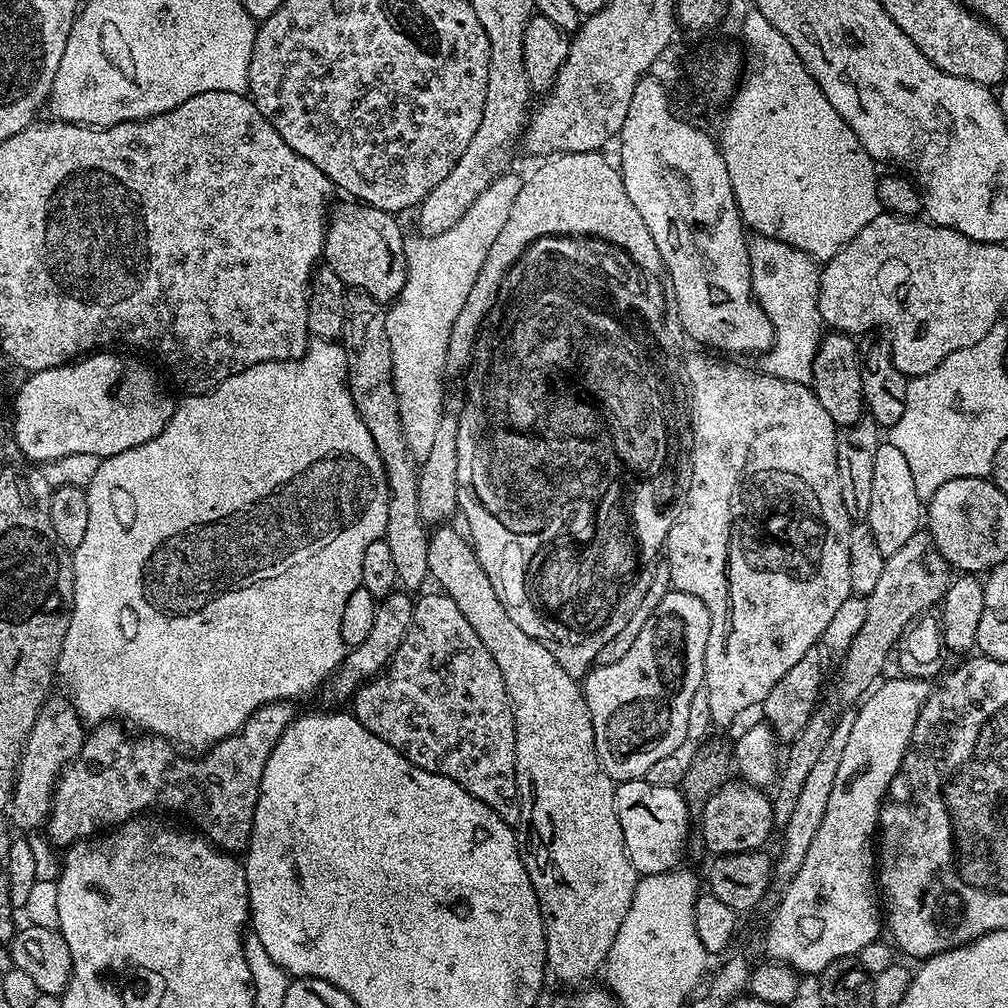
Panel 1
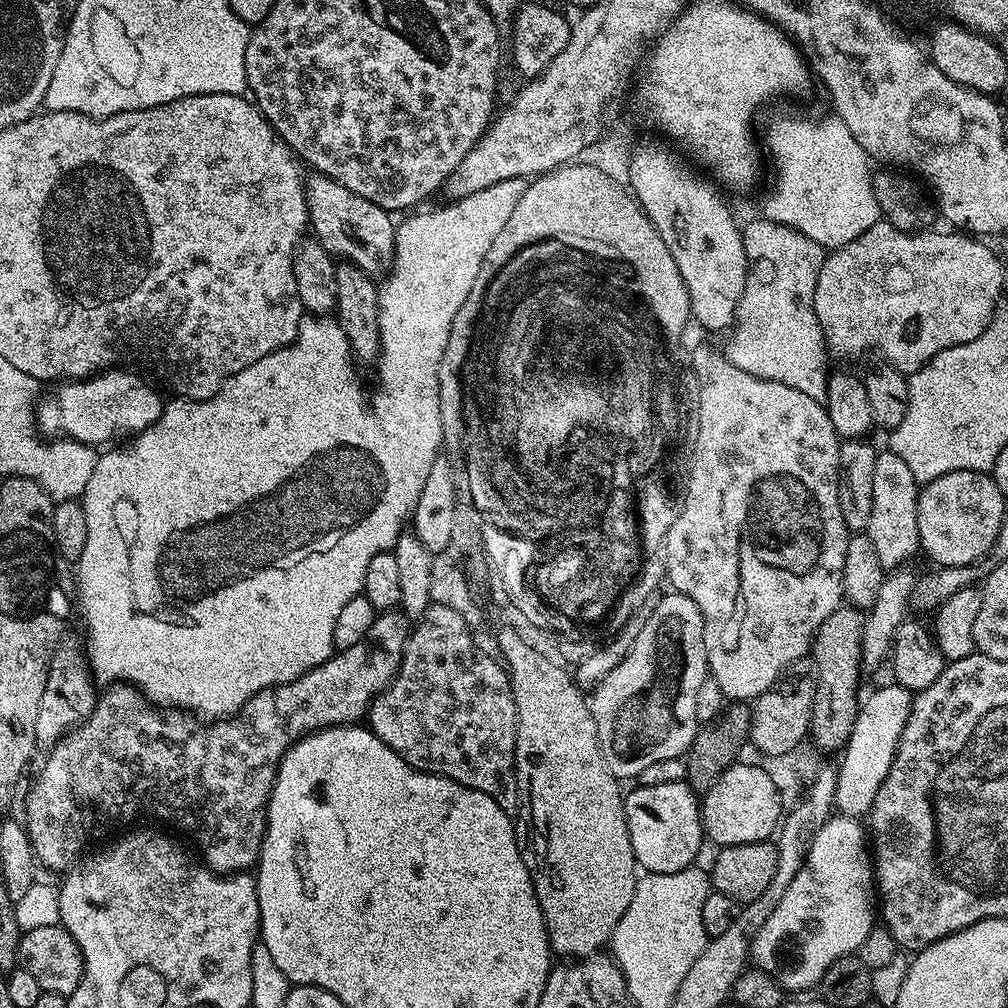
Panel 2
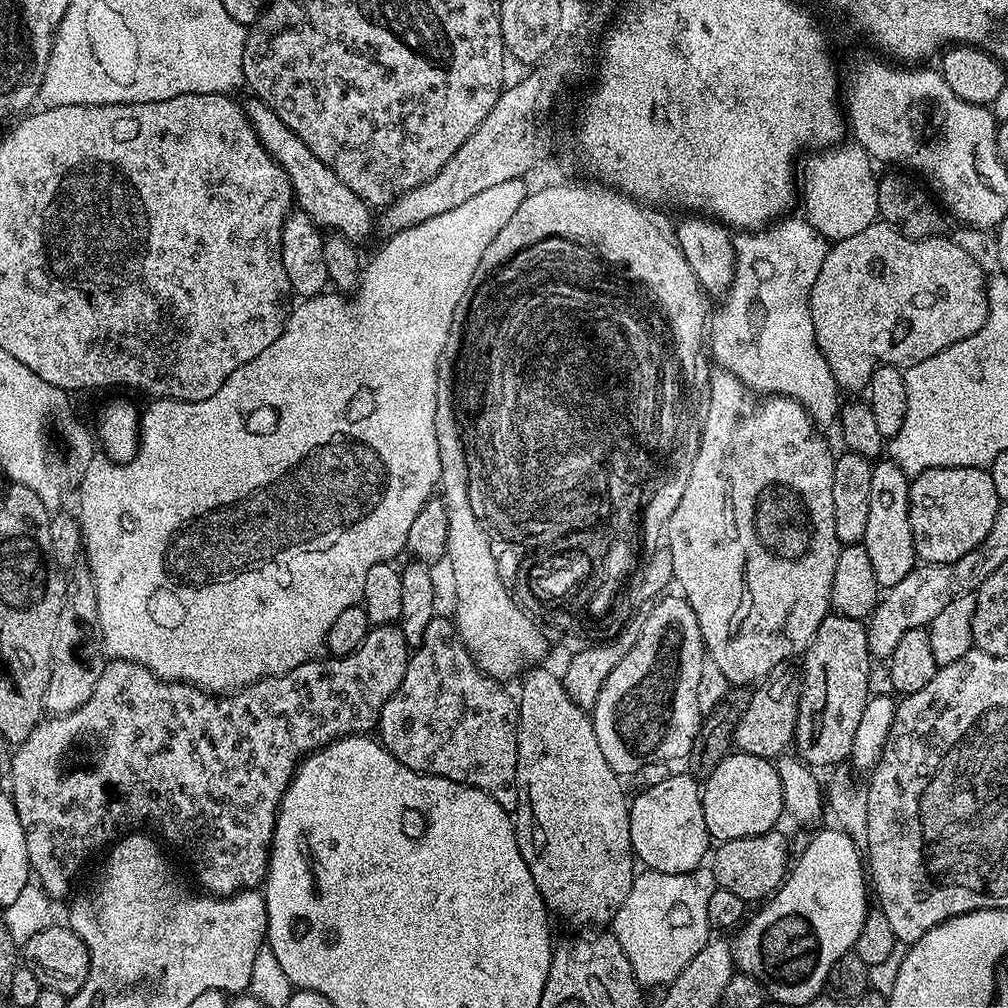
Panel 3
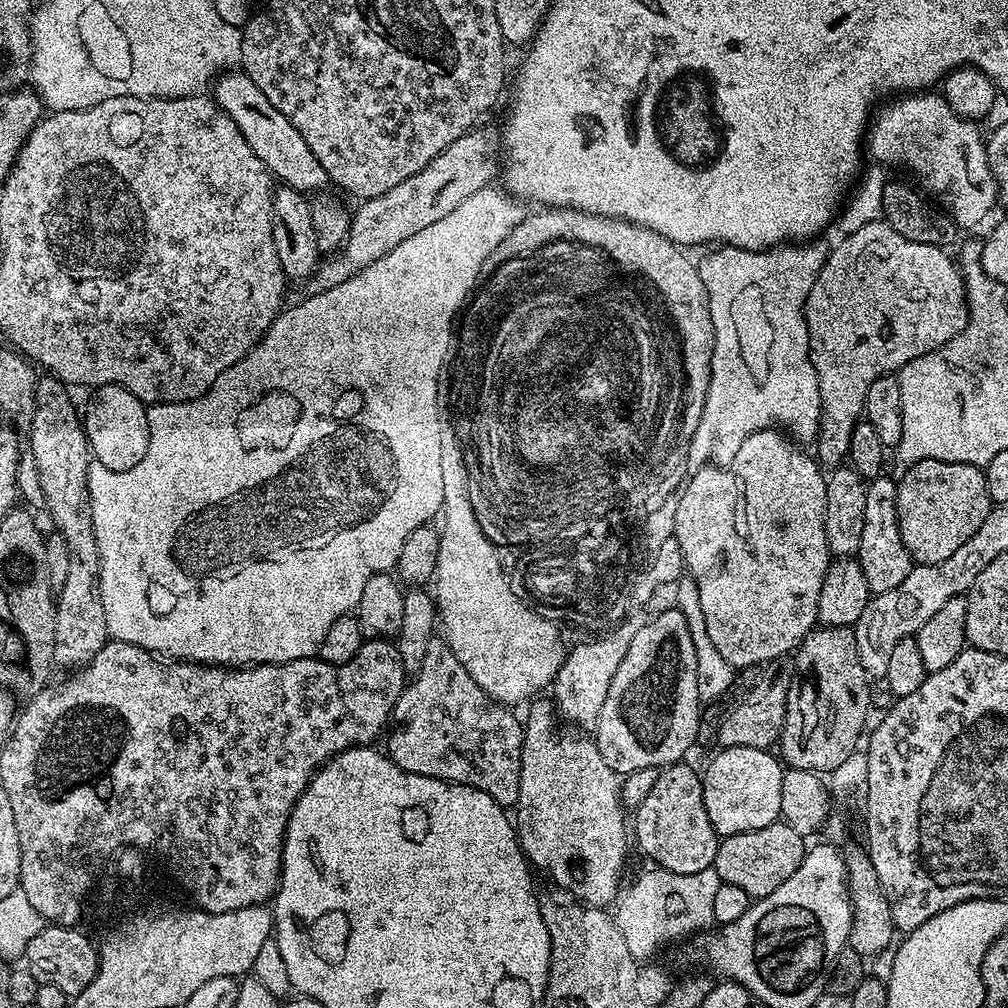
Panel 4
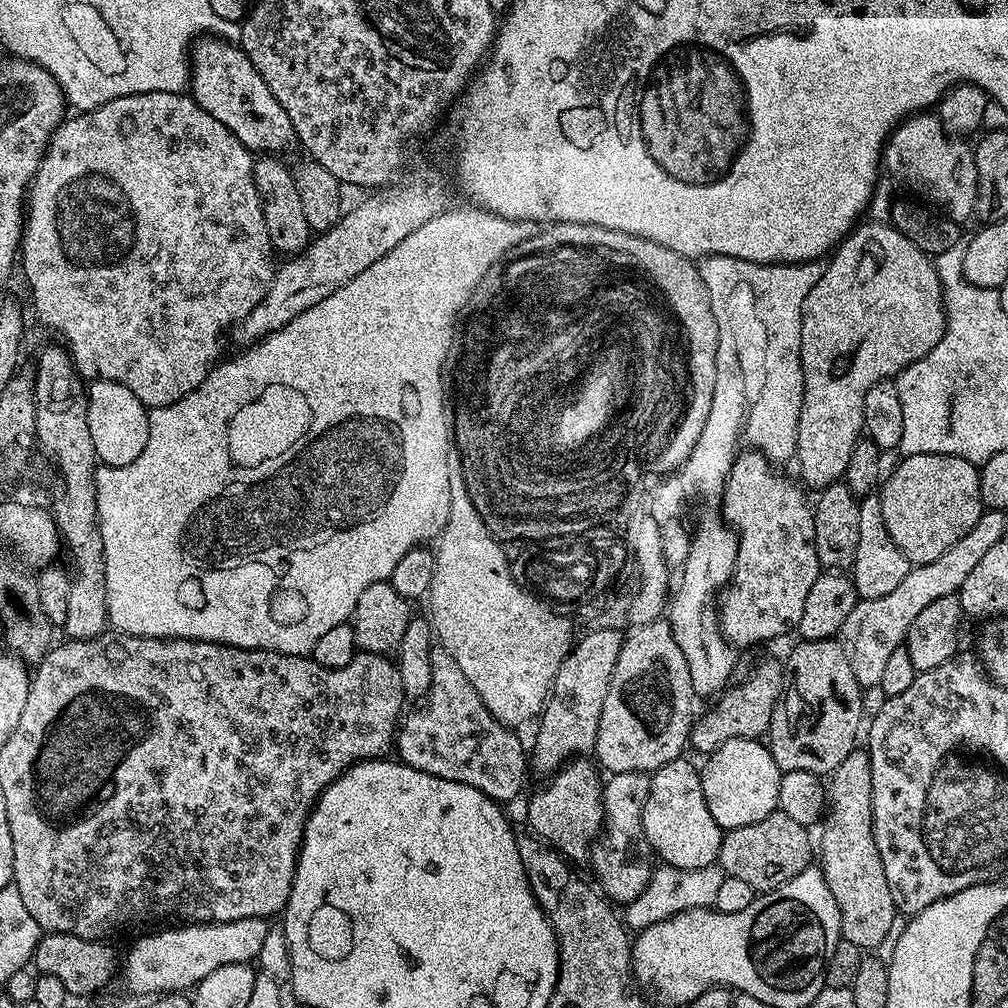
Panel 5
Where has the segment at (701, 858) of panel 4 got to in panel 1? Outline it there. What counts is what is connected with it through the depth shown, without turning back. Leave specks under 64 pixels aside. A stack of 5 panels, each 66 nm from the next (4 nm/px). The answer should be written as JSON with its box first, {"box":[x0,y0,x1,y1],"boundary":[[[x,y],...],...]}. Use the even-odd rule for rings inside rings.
{"box":[616,778,690,876],"boundary":[[[647,778],[619,781],[616,784],[616,813],[630,862],[640,876],[673,871],[683,861],[680,859],[688,840],[690,817],[679,787],[654,786]]]}

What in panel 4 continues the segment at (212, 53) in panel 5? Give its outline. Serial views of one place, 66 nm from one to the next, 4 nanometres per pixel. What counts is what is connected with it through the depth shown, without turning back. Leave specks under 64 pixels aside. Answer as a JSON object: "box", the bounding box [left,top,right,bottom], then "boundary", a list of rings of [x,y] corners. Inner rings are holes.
{"box":[214,70,330,194],"boundary":[[[228,70],[215,81],[214,99],[216,105],[242,130],[242,138],[250,142],[250,150],[258,154],[260,161],[268,168],[273,177],[283,187],[293,188],[305,194],[316,194],[329,187],[330,181],[326,170],[322,170],[322,162],[314,158],[310,146],[306,146],[306,138],[274,106],[270,106],[270,98],[254,86],[252,79],[243,70]]]}

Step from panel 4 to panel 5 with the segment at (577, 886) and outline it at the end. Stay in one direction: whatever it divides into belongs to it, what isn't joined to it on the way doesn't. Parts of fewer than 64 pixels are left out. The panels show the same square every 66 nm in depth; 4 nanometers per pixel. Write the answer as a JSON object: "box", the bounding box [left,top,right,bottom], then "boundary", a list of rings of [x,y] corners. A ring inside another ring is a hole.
{"box":[527,758,604,861],"boundary":[[[573,758],[559,772],[551,773],[547,780],[548,784],[542,785],[528,800],[527,827],[565,861],[587,861],[604,826],[601,773],[591,759]]]}

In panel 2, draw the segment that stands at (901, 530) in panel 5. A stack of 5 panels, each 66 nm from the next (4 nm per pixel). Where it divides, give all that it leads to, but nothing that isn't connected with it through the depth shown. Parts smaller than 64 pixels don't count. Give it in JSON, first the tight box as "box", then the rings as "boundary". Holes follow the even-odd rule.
{"box":[916,470,1006,568],"boundary":[[[954,470],[950,474],[942,474],[942,478],[934,478],[920,488],[920,496],[916,500],[920,552],[928,555],[933,560],[933,565],[941,568],[961,568],[984,559],[998,538],[998,530],[1006,514],[1004,504],[1006,498],[1000,493],[989,473]]]}

